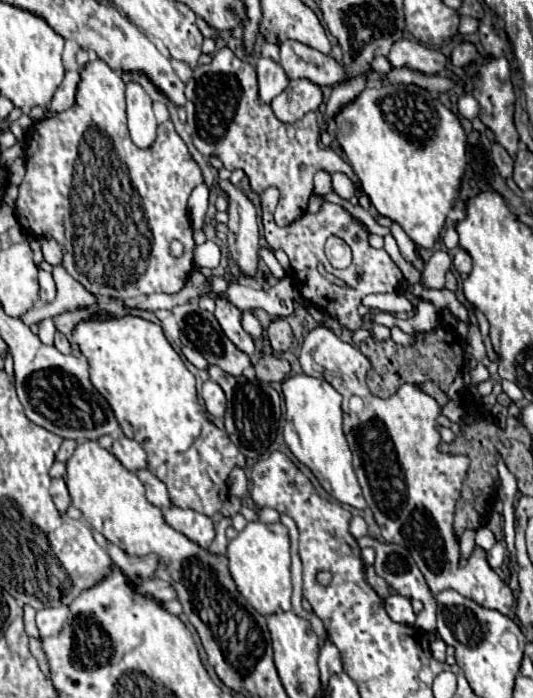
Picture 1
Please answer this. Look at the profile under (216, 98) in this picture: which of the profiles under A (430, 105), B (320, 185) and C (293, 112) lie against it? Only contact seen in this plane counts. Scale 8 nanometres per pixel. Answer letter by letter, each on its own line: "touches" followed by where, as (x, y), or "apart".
A: touches (349, 164)
B: touches (315, 173)
C: touches (290, 122)

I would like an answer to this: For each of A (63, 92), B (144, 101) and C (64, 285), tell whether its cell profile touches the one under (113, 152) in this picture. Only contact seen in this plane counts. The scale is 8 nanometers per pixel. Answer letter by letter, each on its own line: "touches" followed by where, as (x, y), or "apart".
A: touches (75, 95)
B: touches (127, 127)
C: touches (77, 281)

